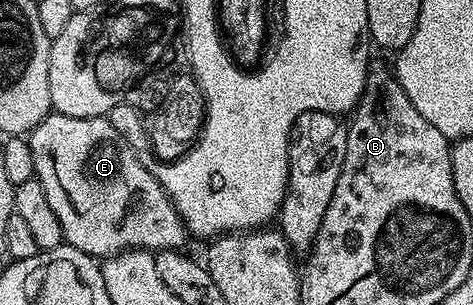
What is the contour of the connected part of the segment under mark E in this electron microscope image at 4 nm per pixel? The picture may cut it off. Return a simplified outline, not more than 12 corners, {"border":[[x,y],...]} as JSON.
{"border":[[107,117],[29,132],[66,246],[186,248],[189,232]]}

